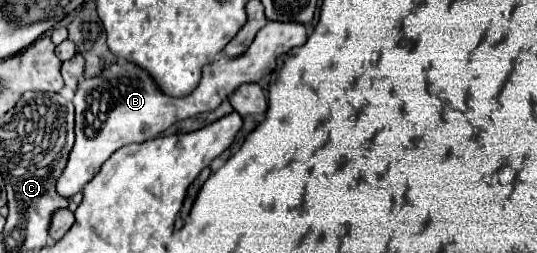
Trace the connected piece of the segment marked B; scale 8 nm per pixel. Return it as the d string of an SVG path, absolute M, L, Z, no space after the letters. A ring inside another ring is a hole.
M268 22L256 34L252 46L242 56L216 56L210 64L206 64L202 68L200 84L182 98L164 94L154 78L144 68L132 62L116 62L104 68L100 76L82 78L72 100L76 106L76 144L58 184L60 194L72 198L76 192L82 192L82 188L98 174L102 164L118 148L132 142L146 142L150 138L156 138L160 132L176 122L218 108L222 100L226 100L240 84L258 82L262 76L270 74L276 68L278 56L286 54L296 46L302 46L304 42L306 26L290 22Z

